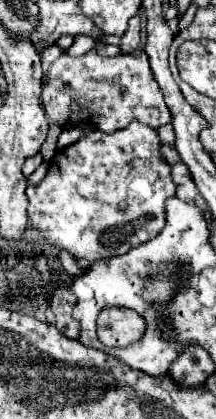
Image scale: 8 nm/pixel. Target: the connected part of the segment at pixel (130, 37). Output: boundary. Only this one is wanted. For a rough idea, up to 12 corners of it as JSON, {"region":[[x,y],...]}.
{"region":[[134,16],[120,38],[122,54],[130,54],[140,44],[140,18]]}

